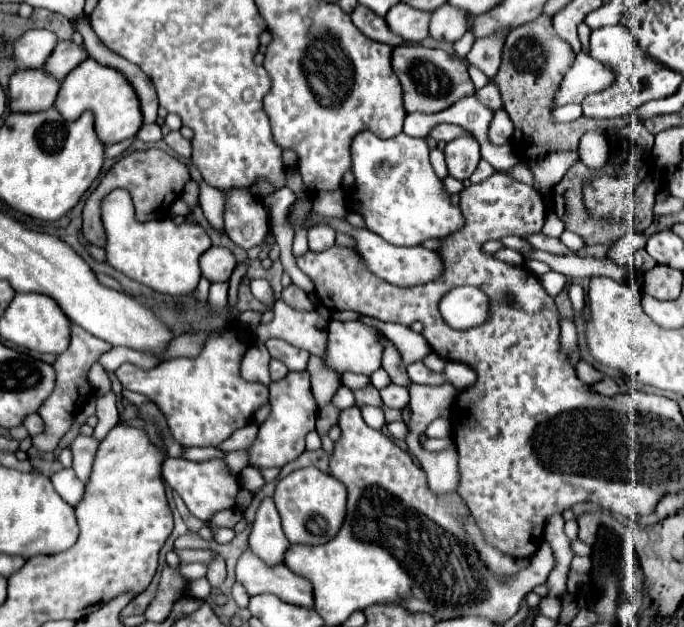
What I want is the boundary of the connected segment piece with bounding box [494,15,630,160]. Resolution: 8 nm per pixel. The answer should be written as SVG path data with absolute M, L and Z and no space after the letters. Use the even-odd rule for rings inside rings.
M546 15L536 17L534 21L520 25L510 31L506 45L504 45L504 55L502 55L502 65L498 75L494 77L494 83L498 85L502 93L502 103L504 111L510 115L514 123L514 137L512 137L512 149L526 159L536 160L546 153L560 153L560 151L570 151L578 147L578 141L584 133L588 131L598 131L602 133L610 145L614 145L614 137L618 131L630 121L626 119L578 119L572 123L556 123L552 116L551 104L554 98L554 87L560 87L562 77L574 63L574 51L570 45L560 39L554 33L552 19Z

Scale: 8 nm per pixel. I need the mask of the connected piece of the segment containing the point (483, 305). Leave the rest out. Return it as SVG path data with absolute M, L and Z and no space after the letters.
M456 287L440 301L444 321L455 329L466 330L488 319L488 297L476 287Z

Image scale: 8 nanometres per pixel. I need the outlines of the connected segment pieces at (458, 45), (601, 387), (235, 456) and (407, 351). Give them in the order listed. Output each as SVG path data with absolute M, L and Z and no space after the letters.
M470 27L470 29L464 33L464 37L454 43L454 51L456 51L456 55L458 55L460 59L464 59L466 53L472 49L472 45L474 45L474 33L472 33L472 27Z
M602 379L602 381L594 383L594 385L590 385L590 389L594 389L596 393L602 393L602 395L616 395L616 393L620 393L620 387L612 379Z
M230 451L224 455L224 461L226 461L226 467L230 469L230 473L234 473L234 477L238 477L240 471L248 465L248 455L246 455L246 451Z
M378 321L378 331L384 333L388 339L394 341L394 345L398 347L400 355L402 355L402 361L408 365L408 363L414 363L414 361L420 361L426 353L430 353L430 345L428 341L414 333L410 327L406 325L396 325L396 323L384 323L384 321Z

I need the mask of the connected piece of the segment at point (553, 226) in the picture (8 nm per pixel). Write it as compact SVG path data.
M548 213L542 231L544 231L548 237L560 237L562 231L564 231L564 223L562 223L554 213Z

